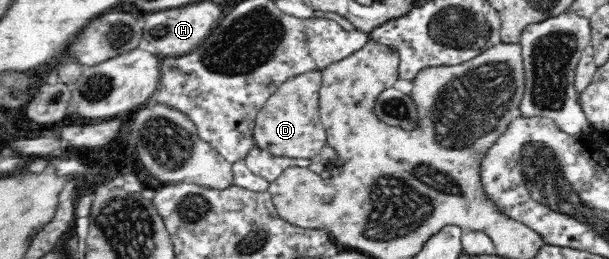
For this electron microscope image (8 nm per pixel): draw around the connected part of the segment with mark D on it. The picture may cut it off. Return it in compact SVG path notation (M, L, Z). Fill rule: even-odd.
M309 71L291 77L266 100L256 116L254 139L257 148L278 157L315 158L326 145L325 127L320 119L319 89L322 72Z

